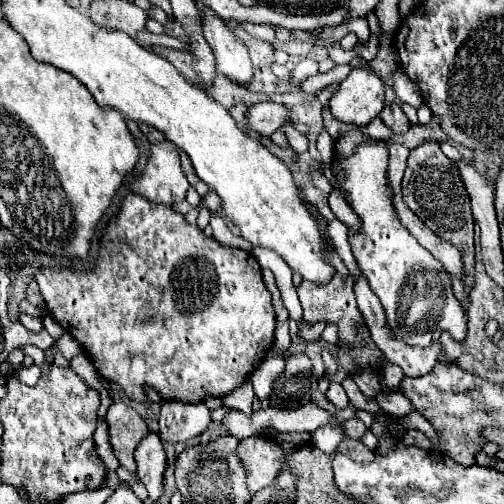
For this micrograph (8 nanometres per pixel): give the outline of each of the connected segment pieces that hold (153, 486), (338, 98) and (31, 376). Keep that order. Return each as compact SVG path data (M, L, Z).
M150 432L136 448L138 476L144 482L148 496L158 500L164 494L164 472L166 472L166 454L160 438Z
M354 68L330 100L332 116L340 122L366 126L384 108L384 82L364 68Z
M33 364L30 367L19 369L19 375L14 377L18 378L18 380L24 382L26 385L34 386L41 376L42 371L40 366Z

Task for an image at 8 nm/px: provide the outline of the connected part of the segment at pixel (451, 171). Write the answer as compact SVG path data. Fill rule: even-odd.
M424 140L418 148L414 148L408 156L406 174L402 178L402 196L406 206L420 216L428 228L432 228L444 240L456 244L464 256L464 286L472 288L474 282L474 218L470 210L470 198L460 178L458 166L442 152L438 140Z

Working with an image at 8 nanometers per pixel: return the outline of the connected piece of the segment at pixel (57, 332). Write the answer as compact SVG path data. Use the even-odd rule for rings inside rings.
M49 314L43 318L43 327L52 337L56 339L65 332L64 329Z

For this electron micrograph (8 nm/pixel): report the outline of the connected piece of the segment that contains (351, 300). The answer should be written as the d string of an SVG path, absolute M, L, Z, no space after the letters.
M336 274L326 286L302 282L302 286L298 288L298 296L300 296L302 308L304 308L304 322L314 324L314 322L326 320L328 324L336 324L340 328L340 342L338 342L340 352L336 356L340 360L340 368L344 368L348 374L352 374L352 360L358 362L358 370L370 370L378 362L380 362L380 370L384 370L388 360L376 348L376 344L372 344L372 338L368 336L368 326L364 324L364 318L360 316L360 310L356 306L356 296L354 296L352 284L354 284L352 276L348 280L344 280L340 274Z

